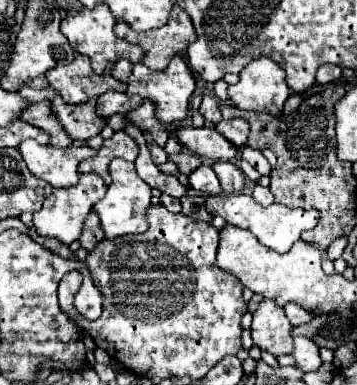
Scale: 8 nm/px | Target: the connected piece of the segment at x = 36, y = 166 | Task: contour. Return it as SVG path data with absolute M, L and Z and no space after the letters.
M28 139L28 141L20 143L18 151L22 153L24 163L28 165L30 173L34 177L38 177L38 179L48 181L52 187L72 187L72 185L76 185L78 183L78 163L82 159L94 157L98 153L96 149L92 149L88 145L80 145L80 147L70 145L70 147L60 149L60 147L52 147L52 145L46 145L46 147L44 145L38 145L34 139Z

